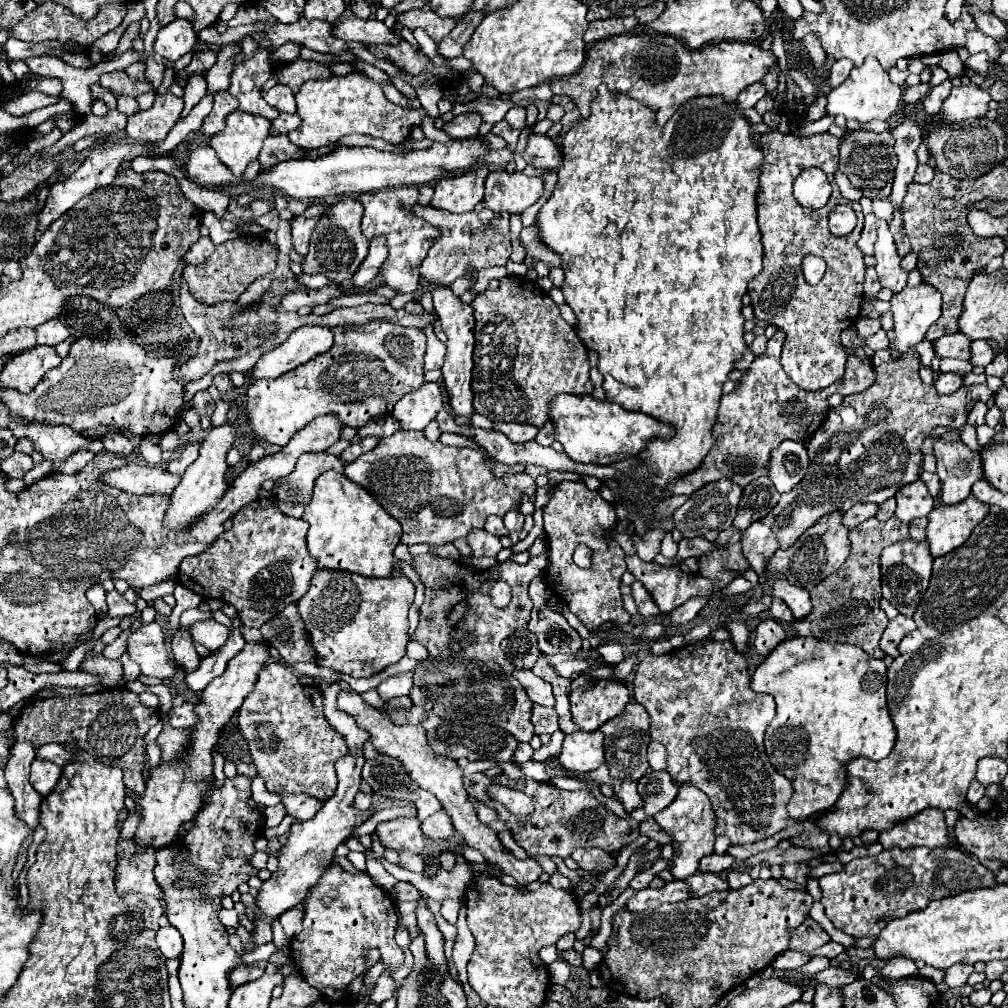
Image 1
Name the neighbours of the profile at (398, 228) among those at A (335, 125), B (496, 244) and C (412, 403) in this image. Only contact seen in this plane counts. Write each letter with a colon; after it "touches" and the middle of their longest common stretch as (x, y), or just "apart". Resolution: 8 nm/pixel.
A: apart
B: touches (432, 244)
C: apart

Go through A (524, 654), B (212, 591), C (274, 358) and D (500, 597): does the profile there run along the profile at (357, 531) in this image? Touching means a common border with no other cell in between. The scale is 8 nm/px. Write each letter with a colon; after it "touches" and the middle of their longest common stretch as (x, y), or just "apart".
A: apart
B: touches (307, 545)
C: apart
D: apart

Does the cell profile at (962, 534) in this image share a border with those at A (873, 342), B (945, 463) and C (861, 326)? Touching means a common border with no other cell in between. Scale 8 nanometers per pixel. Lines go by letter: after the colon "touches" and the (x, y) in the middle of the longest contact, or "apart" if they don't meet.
A: apart
B: touches (955, 503)
C: apart

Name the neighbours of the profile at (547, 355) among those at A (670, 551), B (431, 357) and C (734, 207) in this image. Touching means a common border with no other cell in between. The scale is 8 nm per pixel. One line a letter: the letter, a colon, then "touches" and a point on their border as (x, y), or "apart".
A: apart
B: apart
C: touches (580, 338)

